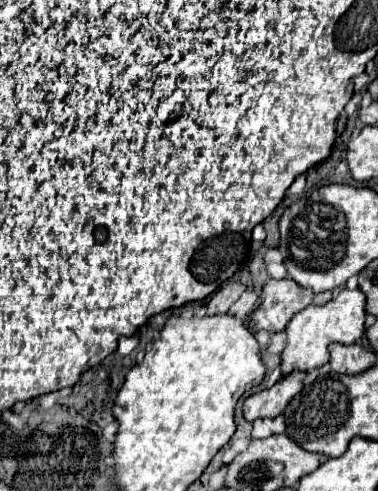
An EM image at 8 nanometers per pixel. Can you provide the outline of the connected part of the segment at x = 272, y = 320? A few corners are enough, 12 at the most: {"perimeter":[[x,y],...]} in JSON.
{"perimeter":[[290,278],[268,280],[248,316],[252,330],[282,332],[298,310],[326,304]]}

